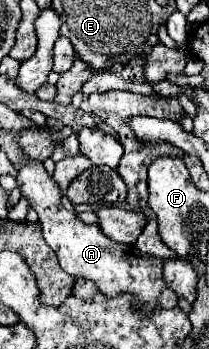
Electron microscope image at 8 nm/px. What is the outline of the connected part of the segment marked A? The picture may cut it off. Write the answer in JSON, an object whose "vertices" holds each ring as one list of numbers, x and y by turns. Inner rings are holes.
{"vertices":[[25,159,25,165,17,169,17,187,21,191,21,197,29,201,29,207,33,207,39,215,39,225,43,231,43,237,47,245,55,251,59,257,59,265,63,271,75,277,85,277,97,283,99,291,107,297,113,297,121,291,133,293,133,301,137,307,175,307,177,295,171,291,171,287,163,281,163,259,155,259,153,255,143,255,137,251,135,245,121,245,111,241,99,225,85,225,79,221,79,217,73,211,67,211,61,205,61,189,53,181,53,177,45,171,43,163,35,163,33,159]]}

